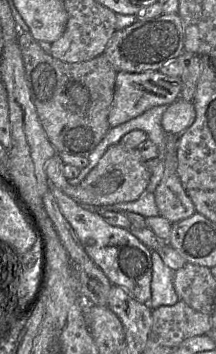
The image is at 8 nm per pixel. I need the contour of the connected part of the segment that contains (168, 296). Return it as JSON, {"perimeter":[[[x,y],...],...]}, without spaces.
{"perimeter":[[[152,251],[151,298],[148,302],[151,309],[171,306],[180,300],[174,289],[174,273],[157,251]]]}

